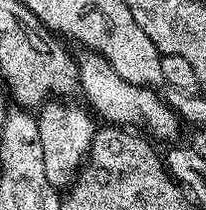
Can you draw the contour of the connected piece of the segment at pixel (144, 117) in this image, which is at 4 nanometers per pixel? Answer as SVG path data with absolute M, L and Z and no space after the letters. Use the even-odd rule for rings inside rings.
M82 52L82 55L79 53L76 61L81 93L86 93L86 98L90 101L91 106L106 118L104 120L107 123L141 128L151 139L177 136L180 119L174 109L166 103L165 97L161 93L157 94L159 92L157 89L128 84L128 80L124 80L106 64L102 57L93 52ZM138 126L143 126L143 128Z

